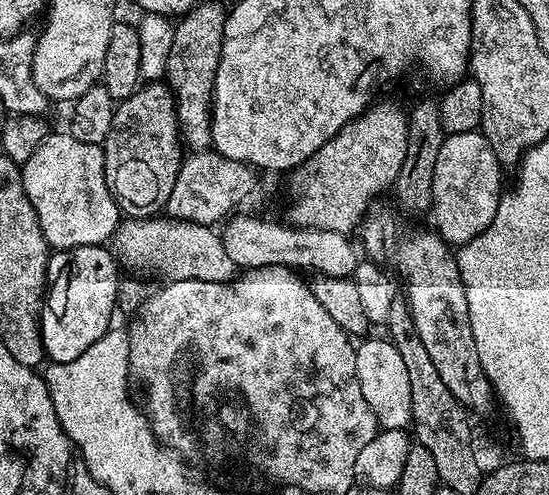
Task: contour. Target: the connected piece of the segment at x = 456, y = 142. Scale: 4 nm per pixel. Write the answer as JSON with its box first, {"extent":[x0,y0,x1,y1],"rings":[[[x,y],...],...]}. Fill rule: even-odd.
{"extent":[430,130,503,247],"rings":[[[479,130],[451,133],[445,136],[438,159],[436,159],[436,166],[434,166],[430,215],[434,217],[432,223],[435,230],[447,244],[454,247],[464,246],[492,223],[502,194],[501,172],[503,173],[502,166],[496,159],[491,145]]]}

